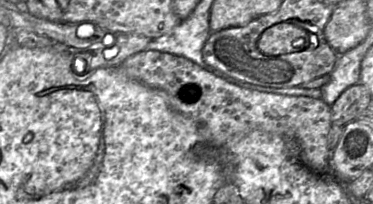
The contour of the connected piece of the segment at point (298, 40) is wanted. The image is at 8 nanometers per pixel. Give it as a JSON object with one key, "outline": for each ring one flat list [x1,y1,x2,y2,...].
{"outline":[[286,22,277,23,267,28,257,42,258,49,269,56,299,52,307,46,307,31]]}

